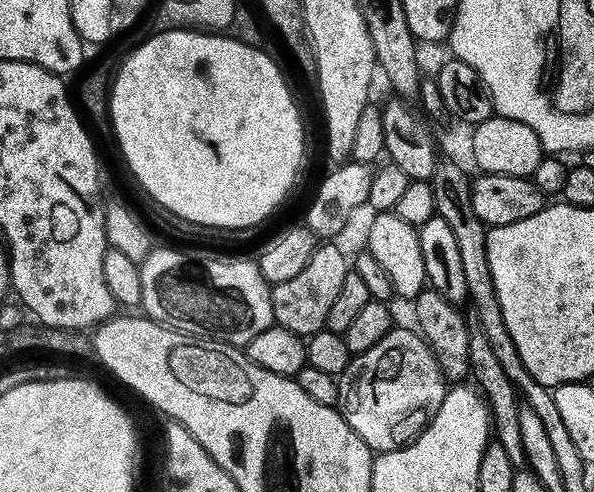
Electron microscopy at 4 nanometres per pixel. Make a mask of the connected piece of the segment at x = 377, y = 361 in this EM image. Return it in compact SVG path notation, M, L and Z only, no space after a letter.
M395 327L376 343L376 347L368 347L368 351L351 356L348 367L338 378L337 408L348 427L352 427L375 454L391 453L393 449L409 445L429 425L446 398L448 382L436 355L421 333L410 329Z

